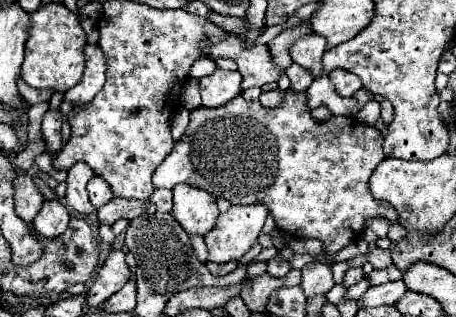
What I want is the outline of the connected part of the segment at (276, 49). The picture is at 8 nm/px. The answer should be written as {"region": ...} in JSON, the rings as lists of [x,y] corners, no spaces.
{"region":[[[303,23],[299,27],[293,27],[293,29],[285,29],[281,35],[277,35],[271,43],[267,43],[269,47],[269,53],[271,53],[271,59],[277,67],[281,67],[281,79],[279,79],[279,89],[285,91],[289,87],[289,79],[285,75],[285,69],[291,65],[291,57],[289,57],[289,45],[299,39],[301,35],[307,35],[311,33],[311,25],[309,23]]]}

